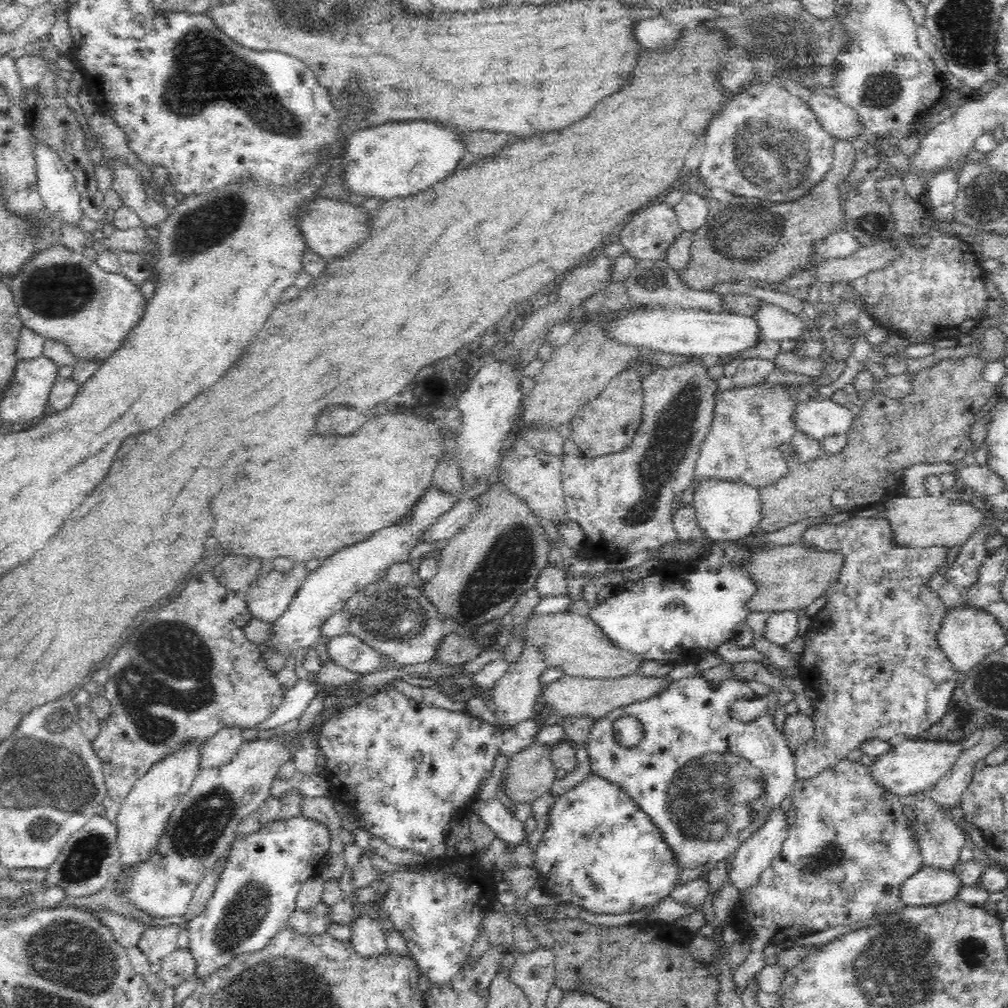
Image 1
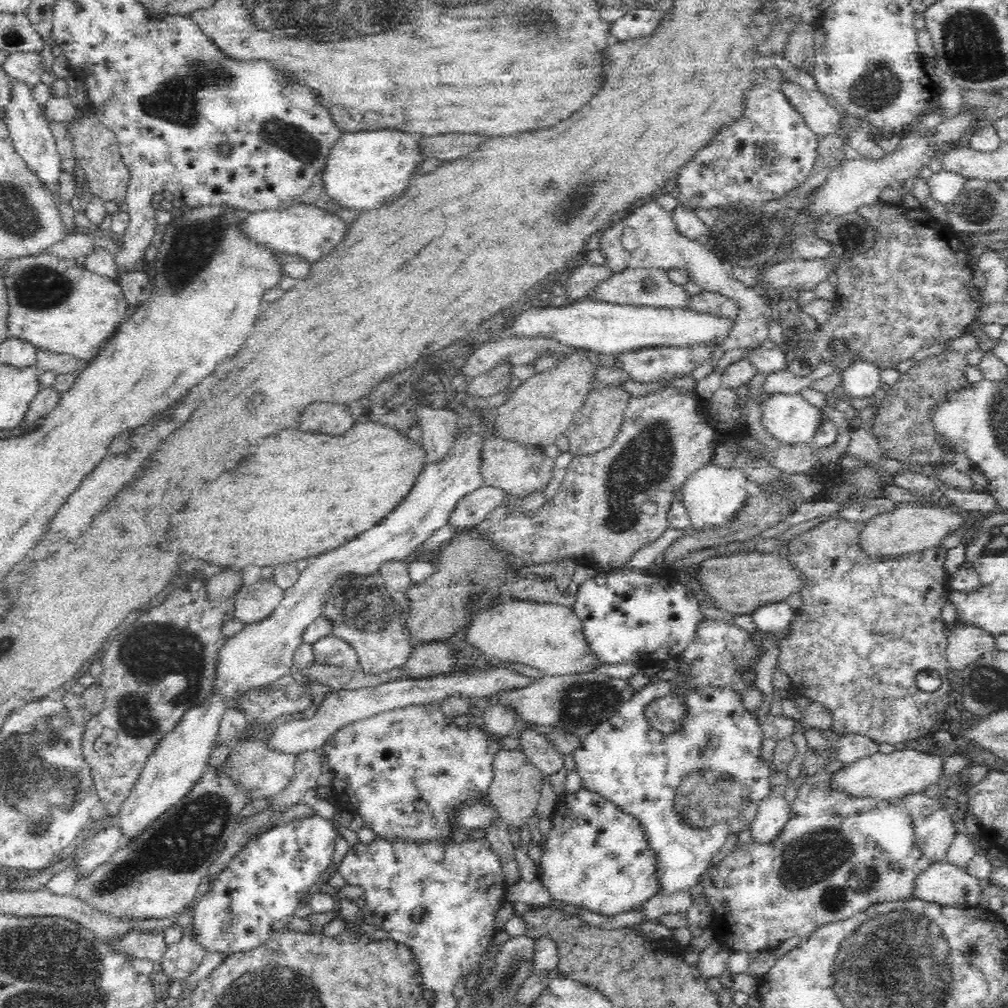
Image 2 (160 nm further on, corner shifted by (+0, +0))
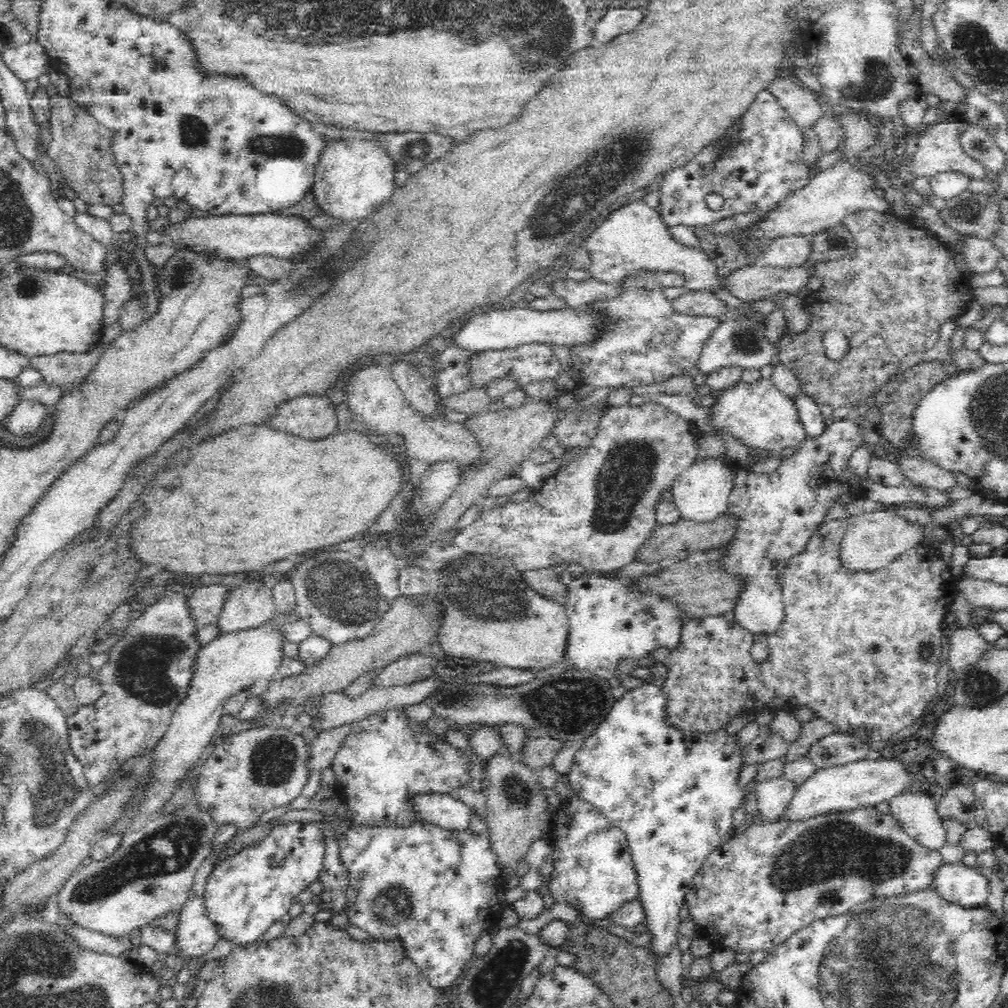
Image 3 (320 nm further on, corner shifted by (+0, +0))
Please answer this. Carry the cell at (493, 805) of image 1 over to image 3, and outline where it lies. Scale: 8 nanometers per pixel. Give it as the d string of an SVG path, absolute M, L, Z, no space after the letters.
M420 794L410 800L425 822L452 831L466 830L474 818L473 808L450 794Z

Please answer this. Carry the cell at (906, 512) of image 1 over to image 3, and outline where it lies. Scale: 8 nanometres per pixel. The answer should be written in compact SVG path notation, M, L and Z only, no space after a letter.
M893 508L850 516L848 521L850 528L846 530L840 557L842 565L856 570L873 571L888 566L908 550L918 549L926 536L924 524L912 524L910 520L895 515Z

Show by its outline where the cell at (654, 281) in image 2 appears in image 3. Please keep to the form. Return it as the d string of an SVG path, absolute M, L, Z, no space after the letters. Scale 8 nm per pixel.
M594 278L584 281L563 280L556 282L554 292L564 296L568 307L583 307L592 302L608 302L626 294L626 287L620 283L606 283Z

